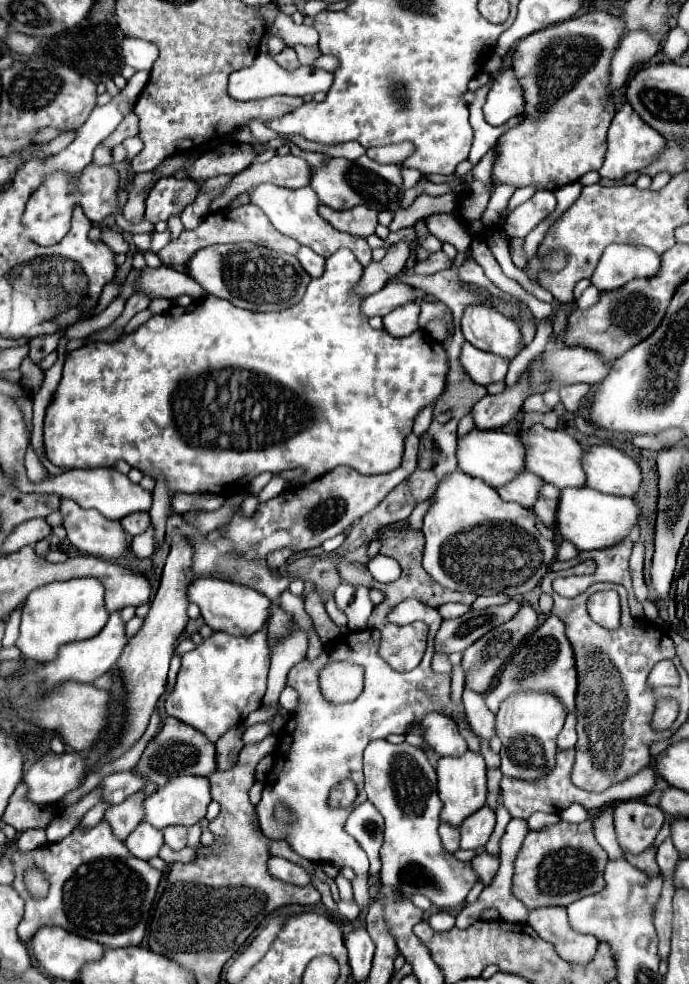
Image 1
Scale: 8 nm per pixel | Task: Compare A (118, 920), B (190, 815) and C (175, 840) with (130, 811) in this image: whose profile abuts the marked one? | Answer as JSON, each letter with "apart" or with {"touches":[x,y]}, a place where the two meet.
{"A":{"touches":[111,830]},"B":{"touches":[142,811]},"C":"apart"}

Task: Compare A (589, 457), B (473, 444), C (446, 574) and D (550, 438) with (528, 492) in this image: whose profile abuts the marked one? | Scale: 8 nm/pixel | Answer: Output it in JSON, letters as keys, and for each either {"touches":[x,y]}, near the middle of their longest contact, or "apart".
{"A":"apart","B":{"touches":[510,479]},"C":{"touches":[510,501]},"D":{"touches":[534,474]}}

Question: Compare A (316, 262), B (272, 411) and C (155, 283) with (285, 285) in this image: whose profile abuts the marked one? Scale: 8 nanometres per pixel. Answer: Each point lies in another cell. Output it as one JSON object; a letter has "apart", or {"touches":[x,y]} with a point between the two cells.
{"A":{"touches":[303,267]},"B":{"touches":[260,311]},"C":{"touches":[196,281]}}

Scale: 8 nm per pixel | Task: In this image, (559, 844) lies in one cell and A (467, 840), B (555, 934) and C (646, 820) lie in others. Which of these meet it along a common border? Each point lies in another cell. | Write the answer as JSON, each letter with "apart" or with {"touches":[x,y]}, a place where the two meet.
{"A":"apart","B":{"touches":[548,906]},"C":"apart"}

